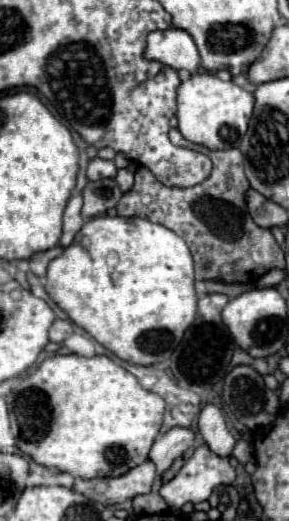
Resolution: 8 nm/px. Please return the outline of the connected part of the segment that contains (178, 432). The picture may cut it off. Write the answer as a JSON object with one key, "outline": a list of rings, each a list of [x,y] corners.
{"outline":[[[172,428],[166,434],[162,434],[150,450],[150,460],[156,464],[156,472],[162,474],[164,470],[168,470],[172,462],[192,446],[192,442],[192,428]]]}

